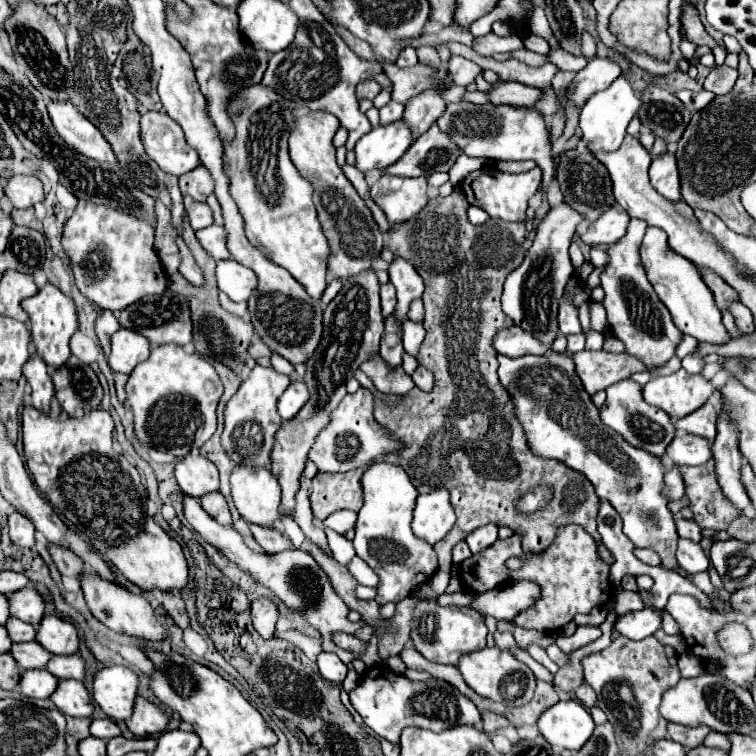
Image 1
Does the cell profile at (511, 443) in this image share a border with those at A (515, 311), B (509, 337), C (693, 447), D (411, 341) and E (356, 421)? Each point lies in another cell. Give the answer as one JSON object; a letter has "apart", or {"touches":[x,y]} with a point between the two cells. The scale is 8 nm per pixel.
{"A":{"touches":[502,291]},"B":{"touches":[495,334]},"C":"apart","D":{"touches":[423,338]},"E":{"touches":[387,430]}}

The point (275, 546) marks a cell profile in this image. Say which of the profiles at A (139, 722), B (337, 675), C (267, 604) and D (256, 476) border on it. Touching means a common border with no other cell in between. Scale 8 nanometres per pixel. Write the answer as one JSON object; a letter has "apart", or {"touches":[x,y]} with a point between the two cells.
{"A":"apart","B":"apart","C":"apart","D":{"touches":[261,526]}}

